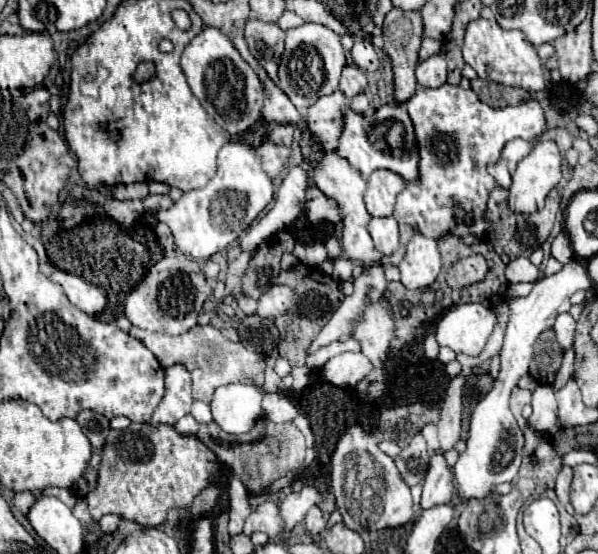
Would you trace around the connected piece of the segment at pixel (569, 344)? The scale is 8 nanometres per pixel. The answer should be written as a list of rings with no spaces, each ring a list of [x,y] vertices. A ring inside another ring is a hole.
[[[559,314],[557,322],[553,326],[555,334],[557,334],[557,342],[563,348],[563,352],[573,348],[573,334],[575,334],[575,320],[571,314]]]

